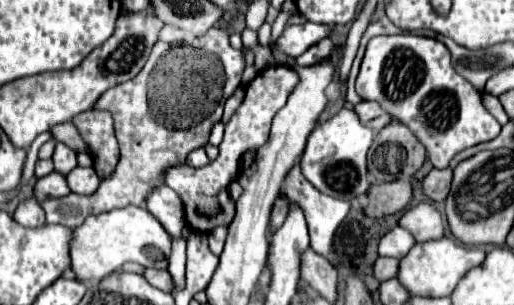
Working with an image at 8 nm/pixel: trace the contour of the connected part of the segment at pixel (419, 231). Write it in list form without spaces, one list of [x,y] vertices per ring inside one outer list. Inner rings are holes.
[[[421,202],[409,208],[399,220],[399,224],[407,228],[417,242],[427,242],[445,236],[445,218],[433,202]]]

